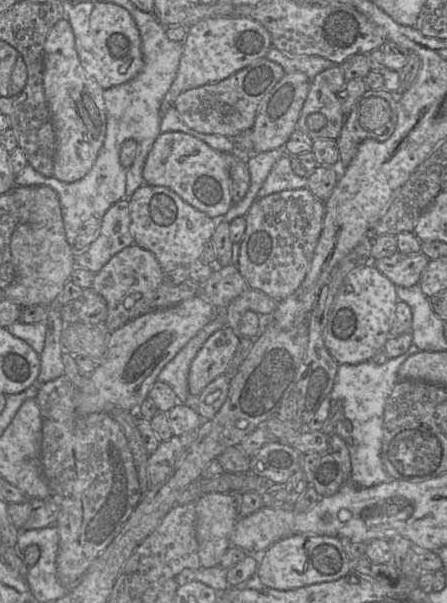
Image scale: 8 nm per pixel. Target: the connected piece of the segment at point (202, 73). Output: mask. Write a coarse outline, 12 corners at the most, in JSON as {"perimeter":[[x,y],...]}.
{"perimeter":[[246,17],[187,28],[162,115],[182,92],[227,79],[271,47]]}

